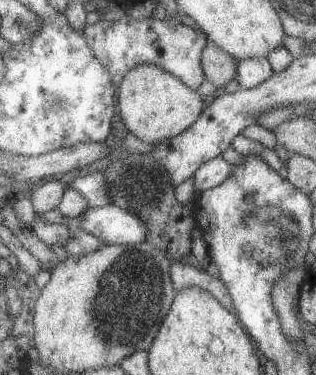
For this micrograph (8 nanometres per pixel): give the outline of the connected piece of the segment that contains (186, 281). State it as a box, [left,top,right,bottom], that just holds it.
[171,262,239,316]

